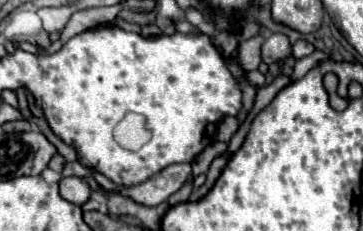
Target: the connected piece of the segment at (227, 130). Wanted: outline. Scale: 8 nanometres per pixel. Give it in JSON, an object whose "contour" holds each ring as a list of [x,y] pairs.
{"contour":[[[225,117],[225,119],[219,123],[219,127],[217,127],[217,139],[229,143],[229,139],[233,137],[233,133],[235,133],[237,129],[239,129],[237,117]]]}

